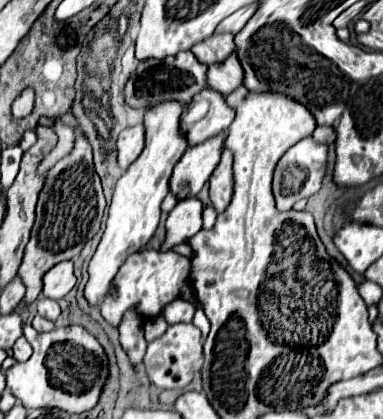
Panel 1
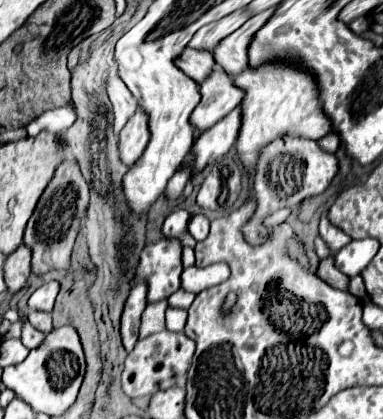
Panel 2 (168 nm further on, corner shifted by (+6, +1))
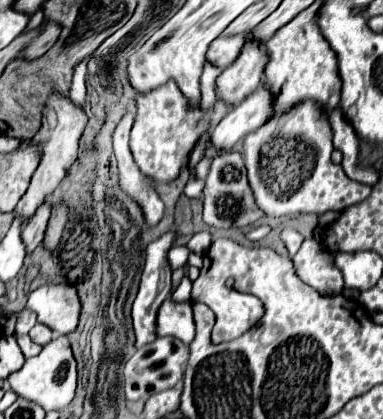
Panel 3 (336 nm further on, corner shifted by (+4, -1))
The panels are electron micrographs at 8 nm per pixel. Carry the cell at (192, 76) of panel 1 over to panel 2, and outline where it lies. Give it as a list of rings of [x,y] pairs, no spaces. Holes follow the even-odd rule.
[[[186,48],[182,56],[176,60],[176,66],[196,82],[202,82],[214,70],[214,64],[216,62],[210,50],[196,50],[196,48]]]

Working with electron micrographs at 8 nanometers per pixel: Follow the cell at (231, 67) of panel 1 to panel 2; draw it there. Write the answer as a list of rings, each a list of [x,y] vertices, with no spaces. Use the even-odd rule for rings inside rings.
[[[276,6],[252,16],[244,26],[240,26],[218,44],[218,48],[214,50],[214,60],[224,72],[236,76],[248,66],[248,46],[252,42],[252,34],[256,34],[256,30],[260,30],[260,26],[264,26],[264,22],[268,22],[274,12]]]

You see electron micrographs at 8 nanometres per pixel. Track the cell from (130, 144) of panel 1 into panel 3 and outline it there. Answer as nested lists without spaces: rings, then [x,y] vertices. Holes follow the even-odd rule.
[[[174,82],[164,84],[162,88],[156,88],[154,92],[138,96],[138,114],[130,132],[130,150],[134,156],[134,162],[142,170],[142,174],[156,178],[160,182],[174,180],[180,172],[182,160],[190,154],[194,148],[194,142],[198,136],[208,128],[216,126],[226,114],[228,106],[216,100],[214,112],[204,114],[200,108],[188,108],[186,98],[178,92],[178,86]]]

